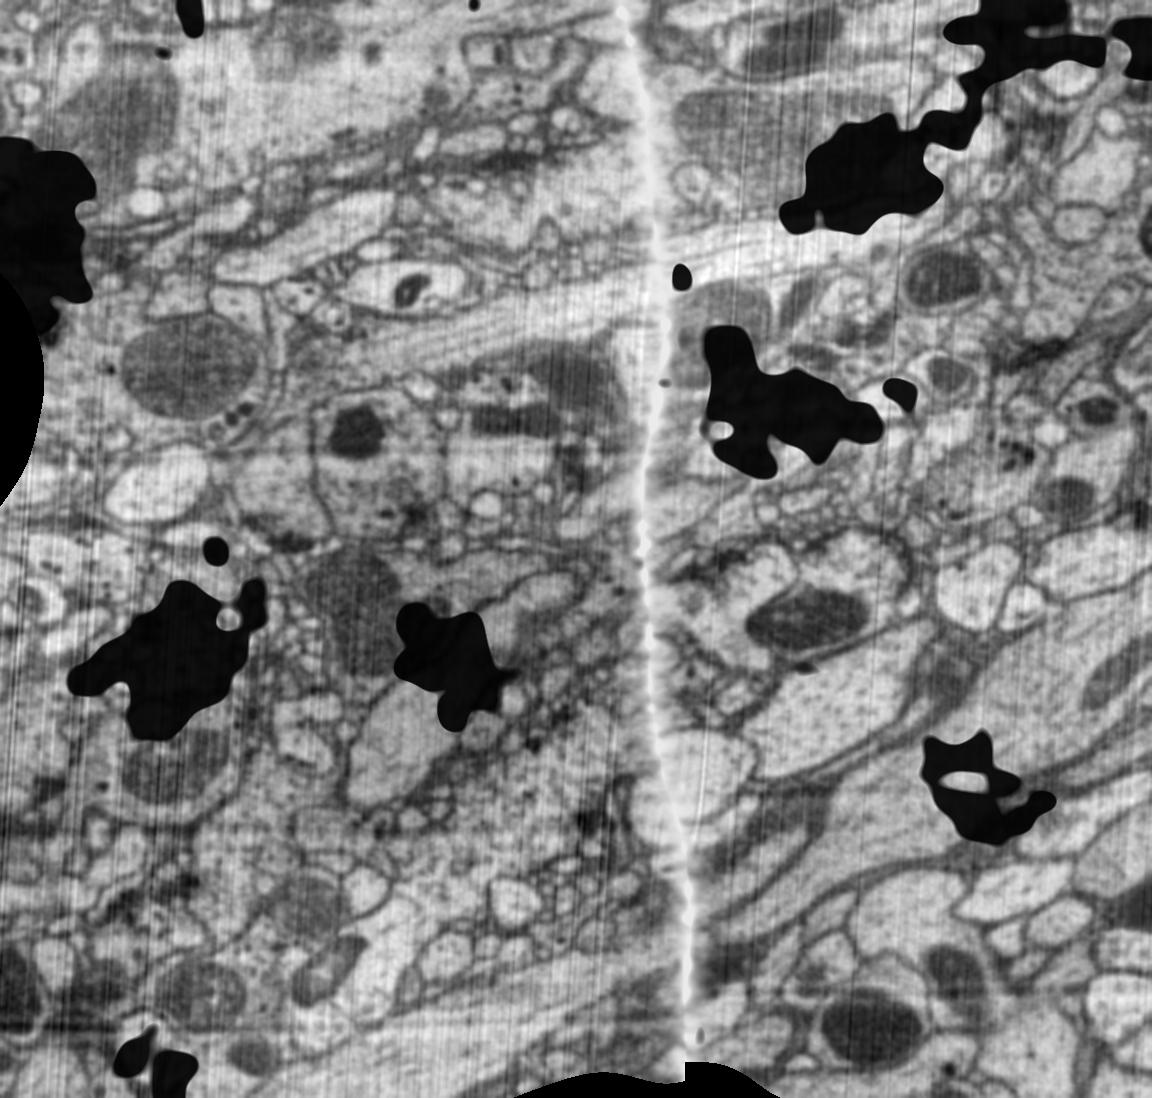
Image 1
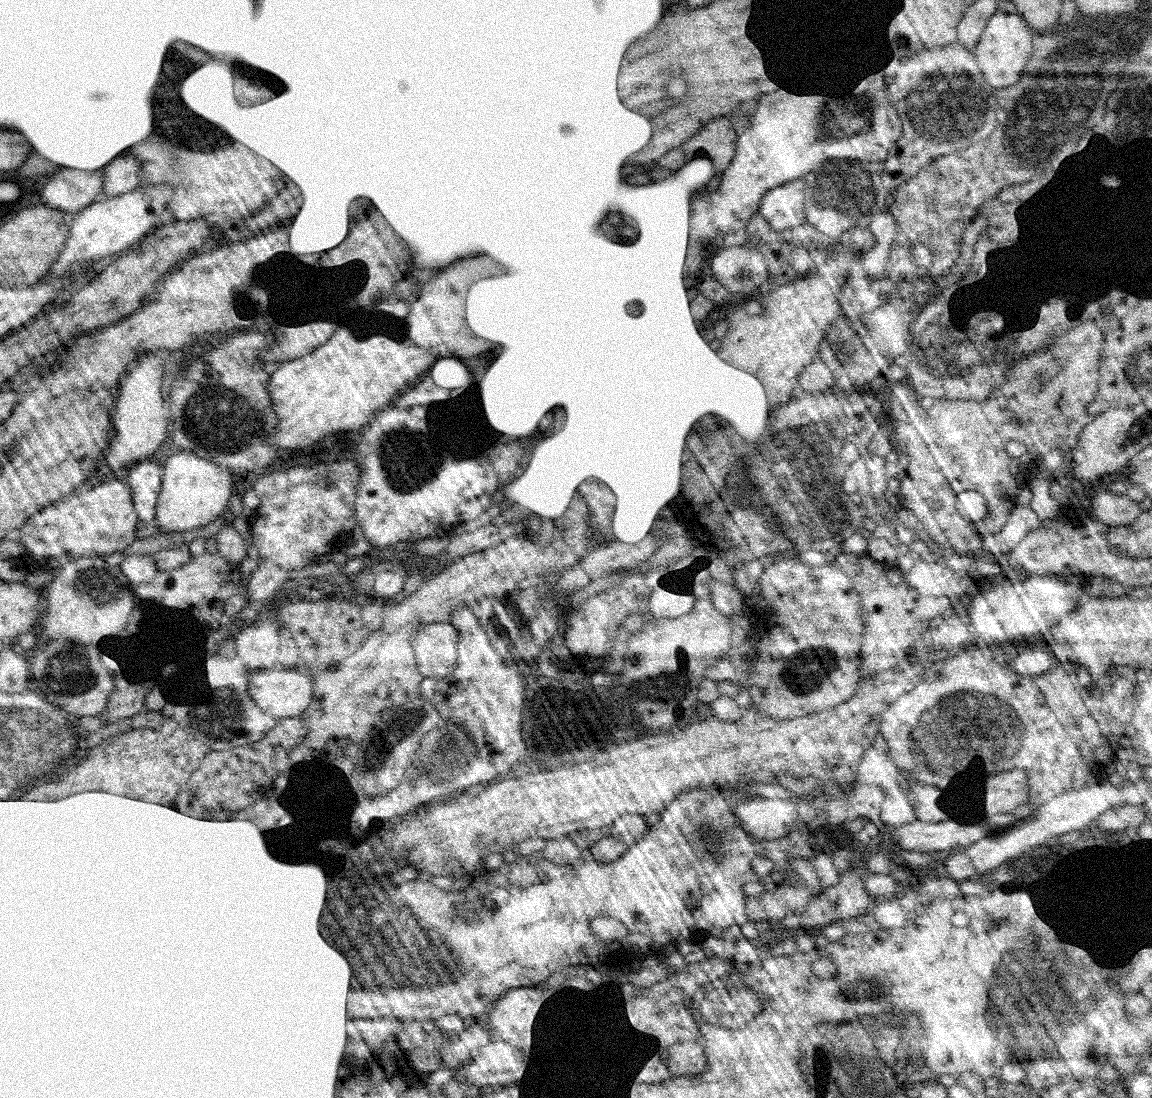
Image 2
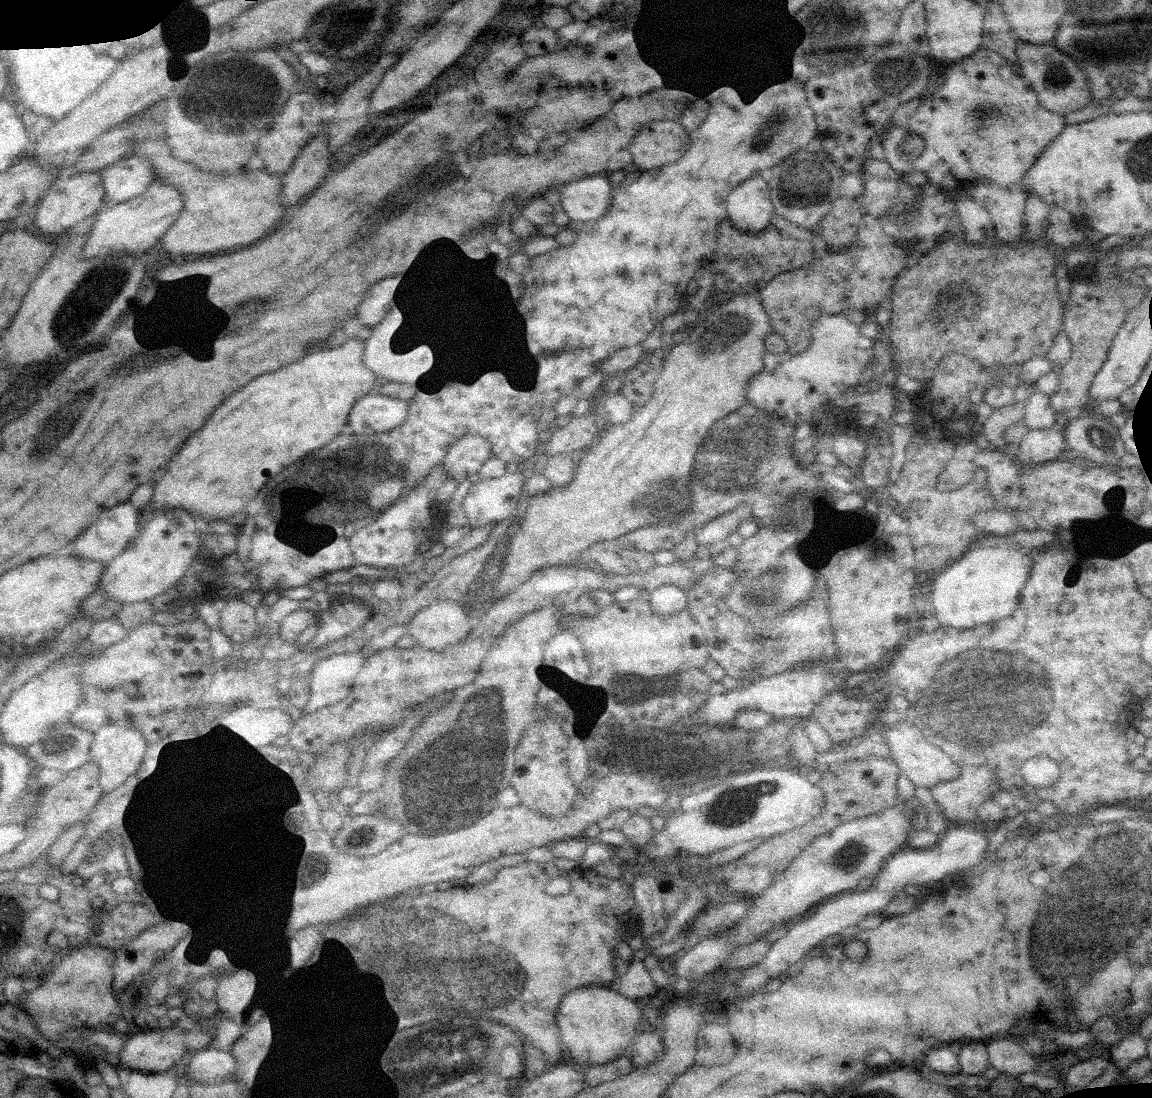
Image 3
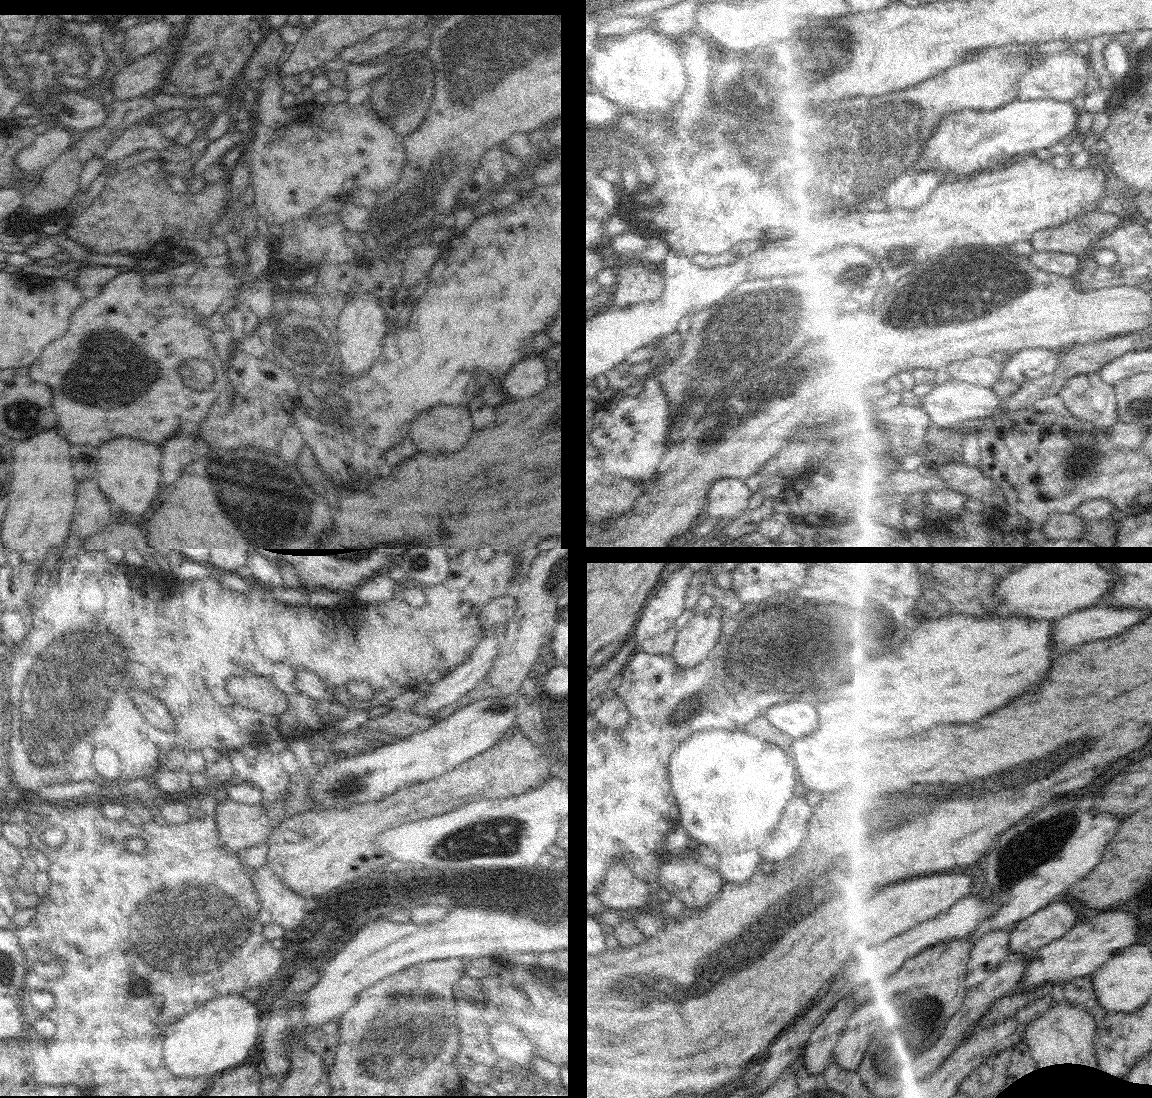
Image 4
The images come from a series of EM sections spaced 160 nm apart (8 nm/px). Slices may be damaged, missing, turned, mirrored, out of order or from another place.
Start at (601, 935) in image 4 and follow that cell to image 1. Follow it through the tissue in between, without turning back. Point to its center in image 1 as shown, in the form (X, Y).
(513, 904)

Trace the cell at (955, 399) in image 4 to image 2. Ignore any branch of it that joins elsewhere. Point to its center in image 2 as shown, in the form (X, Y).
(286, 693)

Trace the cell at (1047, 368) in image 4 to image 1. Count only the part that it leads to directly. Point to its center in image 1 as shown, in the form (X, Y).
(944, 432)

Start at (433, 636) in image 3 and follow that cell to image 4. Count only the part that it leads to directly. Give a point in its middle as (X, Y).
(728, 499)

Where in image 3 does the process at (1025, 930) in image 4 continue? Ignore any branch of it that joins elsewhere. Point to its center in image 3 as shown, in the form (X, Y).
(70, 200)

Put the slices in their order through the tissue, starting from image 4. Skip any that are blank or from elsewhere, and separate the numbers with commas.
4, 3, 1, 2

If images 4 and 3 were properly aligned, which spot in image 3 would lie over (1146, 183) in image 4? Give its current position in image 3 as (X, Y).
(61, 987)

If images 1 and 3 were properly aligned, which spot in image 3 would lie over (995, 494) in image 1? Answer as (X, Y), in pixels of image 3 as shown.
(164, 639)

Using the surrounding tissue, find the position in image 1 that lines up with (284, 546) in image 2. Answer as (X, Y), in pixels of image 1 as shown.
(868, 545)

